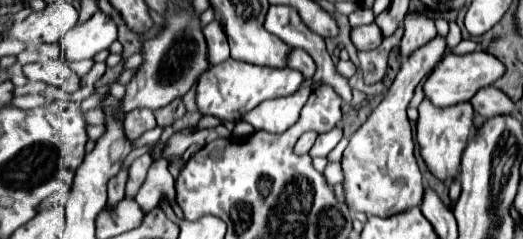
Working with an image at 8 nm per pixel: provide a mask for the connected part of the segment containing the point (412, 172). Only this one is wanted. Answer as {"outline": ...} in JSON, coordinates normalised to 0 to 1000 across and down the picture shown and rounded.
{"outline":[[[834,142],[834,159],[826,159],[822,176],[792,209],[780,243],[772,243],[769,293],[761,301],[738,410],[711,460],[704,502],[669,577],[669,603],[654,653],[654,703],[662,845],[681,887],[742,912],[807,854],[811,762],[792,661],[788,536],[776,485],[776,444],[792,393],[792,368],[845,251],[849,209],[853,167],[849,151]]]}

